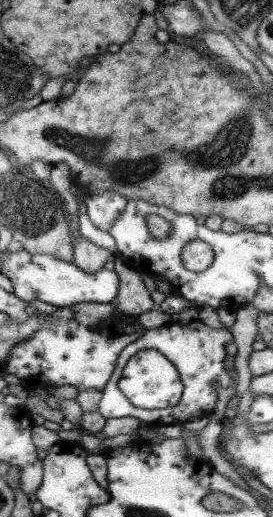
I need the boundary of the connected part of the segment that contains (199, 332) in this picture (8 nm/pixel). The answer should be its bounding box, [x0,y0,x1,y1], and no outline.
[97,319,235,426]

